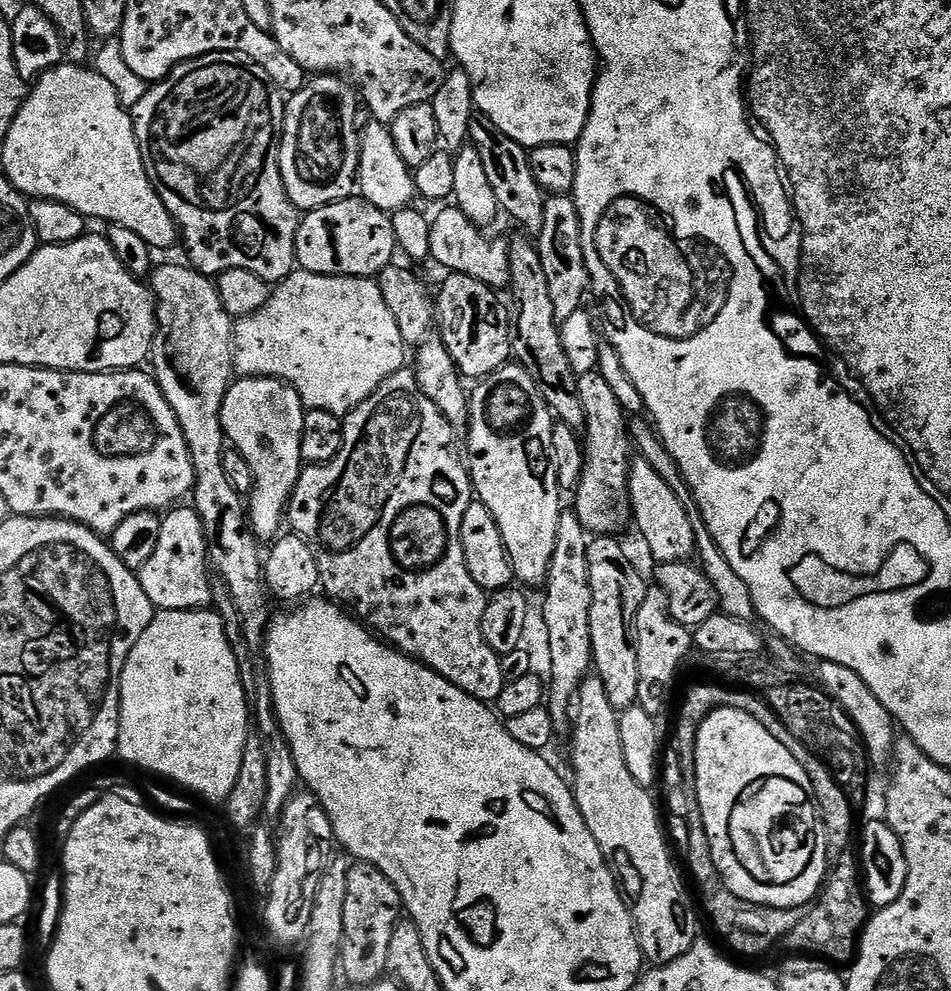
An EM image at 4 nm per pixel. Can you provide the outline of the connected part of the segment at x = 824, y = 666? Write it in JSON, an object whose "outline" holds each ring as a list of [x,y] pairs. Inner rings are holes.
{"outline":[[[821,660],[815,666],[817,667],[815,683],[823,688],[831,700],[840,704],[844,713],[850,718],[850,722],[854,722],[860,740],[868,751],[869,765],[873,769],[880,768],[883,764],[891,765],[898,739],[898,725],[893,720],[890,710],[886,710],[886,706],[878,702],[878,697],[870,691],[870,686],[866,686],[866,682],[862,682],[862,678],[858,678],[858,674],[850,670],[850,666],[838,666],[838,662],[829,660]]]}

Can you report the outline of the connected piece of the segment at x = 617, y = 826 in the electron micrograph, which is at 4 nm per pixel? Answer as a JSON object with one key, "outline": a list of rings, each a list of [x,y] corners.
{"outline":[[[598,678],[585,680],[580,686],[578,703],[574,708],[574,723],[570,729],[572,772],[576,775],[574,795],[586,826],[590,826],[590,834],[594,834],[594,842],[600,844],[602,854],[610,861],[623,891],[630,897],[632,920],[636,924],[636,936],[644,951],[645,961],[652,966],[663,966],[682,958],[698,939],[696,908],[692,905],[692,896],[688,893],[671,854],[668,853],[664,828],[660,825],[660,816],[656,813],[655,802],[652,801],[653,793],[634,782],[630,769],[626,767],[626,758],[622,758],[622,734],[618,734],[619,725],[618,709],[610,706],[604,683]]]}

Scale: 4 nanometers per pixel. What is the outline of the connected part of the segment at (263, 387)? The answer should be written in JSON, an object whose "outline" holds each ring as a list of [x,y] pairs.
{"outline":[[[240,376],[233,379],[226,390],[220,421],[227,443],[240,451],[252,471],[252,490],[247,497],[246,507],[250,527],[257,537],[275,537],[281,531],[280,524],[282,528],[285,523],[288,500],[292,496],[294,486],[300,481],[302,471],[302,422],[305,411],[302,398],[285,380],[275,380],[269,376]]]}

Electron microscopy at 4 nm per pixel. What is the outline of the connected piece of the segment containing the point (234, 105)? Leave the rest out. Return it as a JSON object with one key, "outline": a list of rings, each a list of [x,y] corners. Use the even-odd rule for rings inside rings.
{"outline":[[[206,52],[204,55],[185,60],[176,67],[167,78],[153,83],[152,88],[136,105],[131,105],[130,115],[136,125],[136,141],[142,154],[142,162],[146,166],[146,174],[152,183],[152,189],[162,198],[166,210],[176,219],[179,239],[182,248],[188,251],[187,263],[204,276],[213,278],[222,275],[226,270],[250,270],[250,274],[258,274],[269,286],[275,286],[285,280],[297,267],[296,235],[302,219],[301,213],[292,205],[284,189],[280,173],[280,135],[284,129],[285,97],[276,83],[250,58],[241,52]]]}

